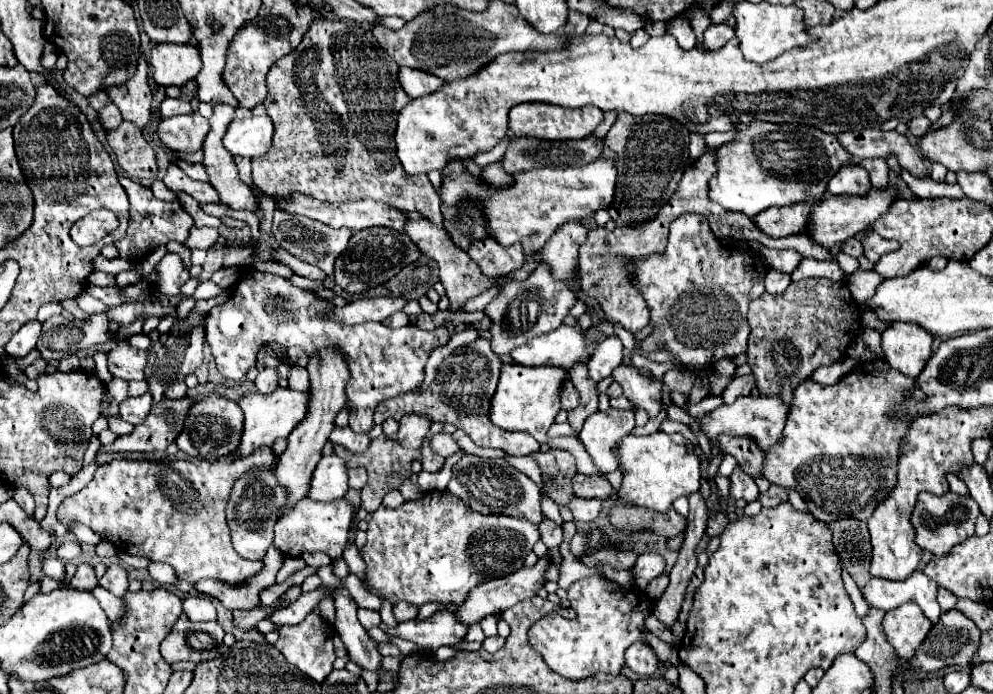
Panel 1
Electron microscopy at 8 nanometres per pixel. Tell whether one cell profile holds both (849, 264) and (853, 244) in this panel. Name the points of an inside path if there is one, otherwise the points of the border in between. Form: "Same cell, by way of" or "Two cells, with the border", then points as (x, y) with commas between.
Two cells, with the border (841, 252), (844, 252), (845, 254), (848, 254), (849, 256), (858, 259)

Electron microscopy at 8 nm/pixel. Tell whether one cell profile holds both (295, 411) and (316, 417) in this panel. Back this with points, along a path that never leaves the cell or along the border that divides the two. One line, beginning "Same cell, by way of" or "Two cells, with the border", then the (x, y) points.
Two cells, with the border (288, 438), (294, 427), (301, 424), (306, 418), (310, 391)

